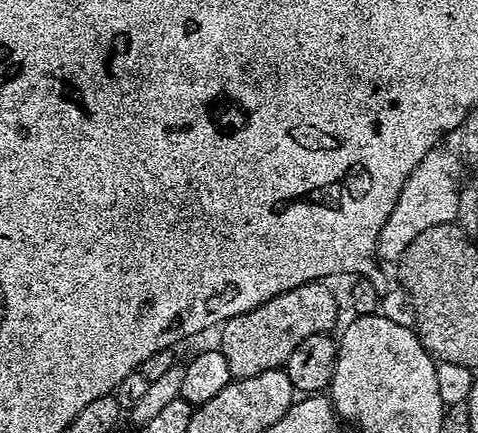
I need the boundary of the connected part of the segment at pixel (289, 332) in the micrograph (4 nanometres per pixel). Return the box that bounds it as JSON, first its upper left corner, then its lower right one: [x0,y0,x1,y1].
[220,282,338,380]

